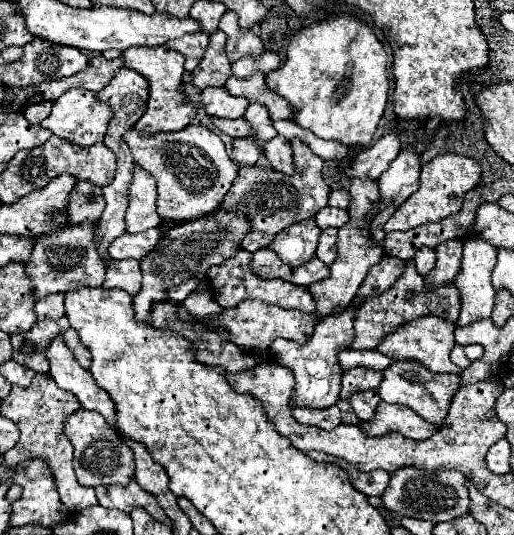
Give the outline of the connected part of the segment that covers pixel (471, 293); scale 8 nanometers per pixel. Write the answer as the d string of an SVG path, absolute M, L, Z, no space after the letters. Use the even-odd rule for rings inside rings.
M480 237L468 239L464 243L464 257L462 257L462 271L456 279L456 289L460 291L462 297L462 311L460 311L460 319L458 325L470 325L476 319L488 319L492 315L492 305L494 305L494 287L490 283L490 275L492 269L496 265L496 249L486 243Z

